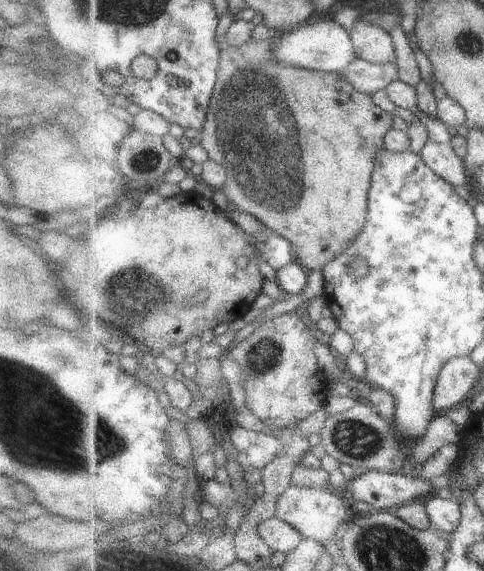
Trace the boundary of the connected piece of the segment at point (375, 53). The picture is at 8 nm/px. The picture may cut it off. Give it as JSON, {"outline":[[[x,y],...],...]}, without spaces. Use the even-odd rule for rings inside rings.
{"outline":[[[355,21],[351,31],[357,57],[377,64],[396,64],[397,45],[393,34],[373,23]]]}

